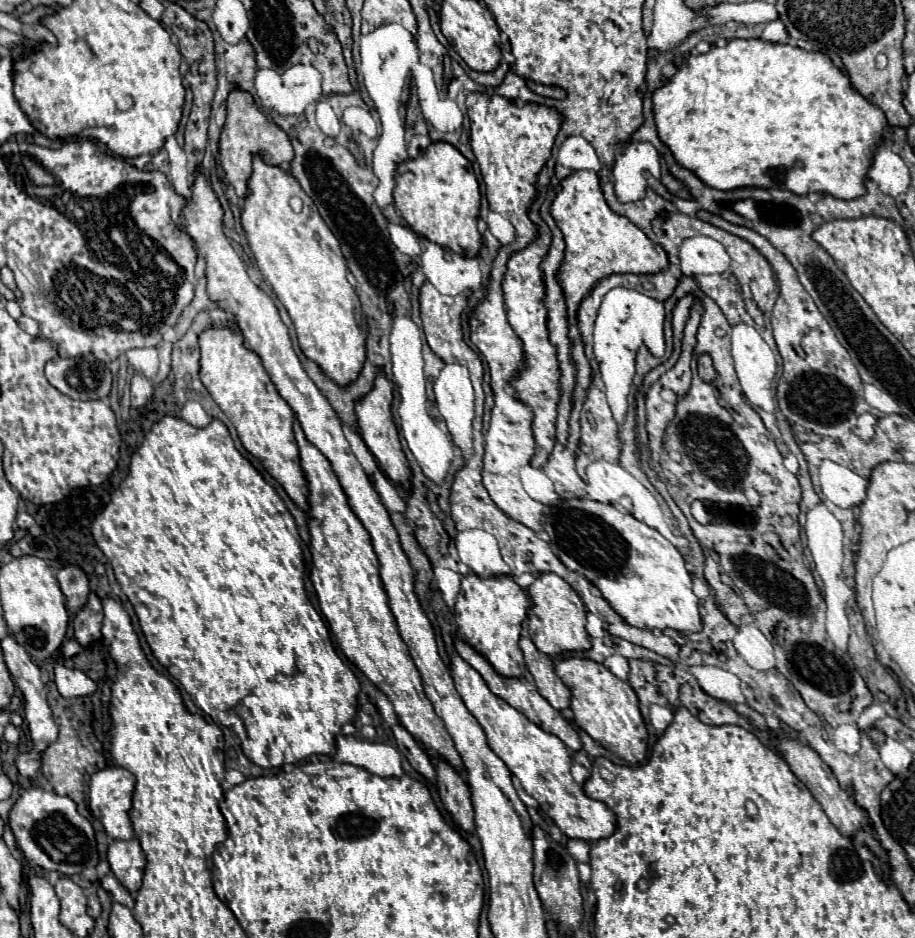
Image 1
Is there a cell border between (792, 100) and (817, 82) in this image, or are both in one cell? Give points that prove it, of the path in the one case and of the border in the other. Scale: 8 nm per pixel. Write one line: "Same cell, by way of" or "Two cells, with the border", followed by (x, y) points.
Same cell, by way of (805, 88)

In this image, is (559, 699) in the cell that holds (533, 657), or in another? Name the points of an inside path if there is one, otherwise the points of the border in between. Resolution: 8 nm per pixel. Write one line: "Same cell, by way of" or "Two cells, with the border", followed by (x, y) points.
Same cell, by way of (556, 699)

